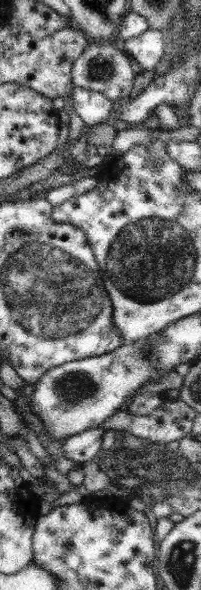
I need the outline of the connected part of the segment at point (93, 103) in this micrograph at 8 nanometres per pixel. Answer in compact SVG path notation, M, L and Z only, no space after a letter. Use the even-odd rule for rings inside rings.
M73 87L72 104L75 114L83 121L85 126L104 124L111 114L111 103L101 93Z

